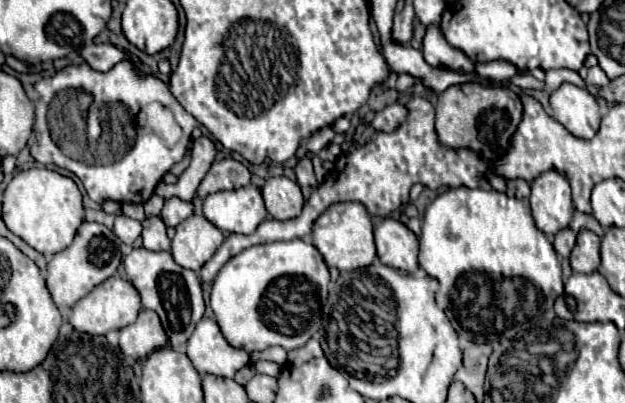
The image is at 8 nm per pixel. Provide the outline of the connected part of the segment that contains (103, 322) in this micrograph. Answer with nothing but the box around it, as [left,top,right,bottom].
[69,275,143,335]

